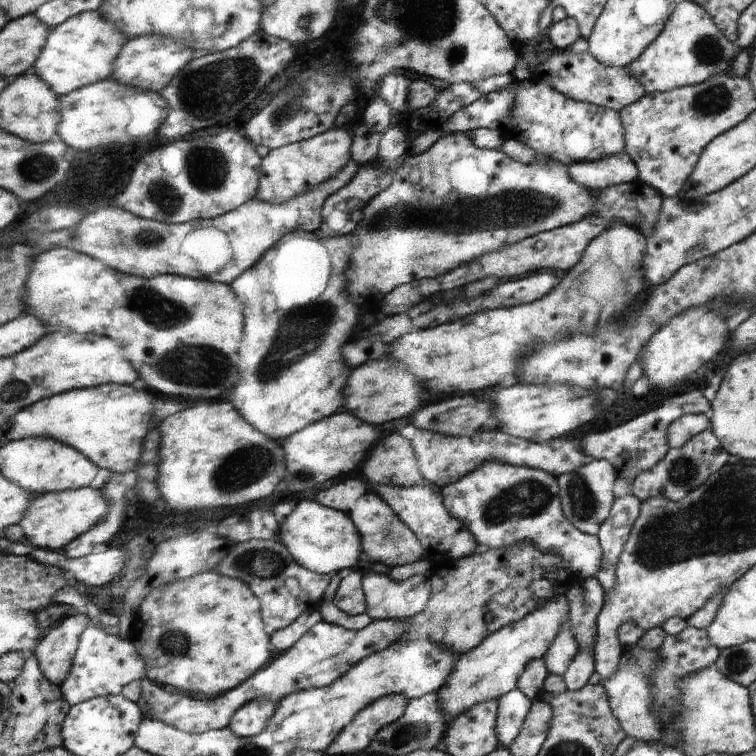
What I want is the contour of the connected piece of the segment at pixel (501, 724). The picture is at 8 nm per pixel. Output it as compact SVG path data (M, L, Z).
M517 688L503 695L499 700L499 720L496 723L500 744L509 748L516 736L523 730L523 724L530 714L532 699Z

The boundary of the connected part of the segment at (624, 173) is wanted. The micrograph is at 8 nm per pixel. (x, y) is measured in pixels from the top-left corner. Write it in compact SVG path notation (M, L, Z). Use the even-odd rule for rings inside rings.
M625 151L618 152L614 156L604 156L603 159L594 160L594 162L592 160L572 162L572 164L568 164L568 168L570 169L570 177L576 180L576 184L582 184L584 188L596 193L609 186L634 182L634 180L639 178L636 164L632 162L632 159Z

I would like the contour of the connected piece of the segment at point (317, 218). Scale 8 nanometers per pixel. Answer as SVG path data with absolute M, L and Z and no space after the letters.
M351 160L343 171L334 179L328 180L327 183L320 184L318 188L312 188L310 192L306 192L302 196L296 196L294 200L286 202L286 204L270 204L268 201L258 200L255 197L247 200L242 207L238 207L235 211L227 212L221 217L204 219L204 226L216 226L222 228L222 232L228 236L228 244L234 246L234 262L228 262L214 278L218 283L232 284L244 272L255 267L260 259L267 254L271 248L283 239L283 236L298 230L311 230L317 233L323 226L325 217L323 216L323 204L331 194L339 191L340 188L350 183L355 175L359 172L360 165Z

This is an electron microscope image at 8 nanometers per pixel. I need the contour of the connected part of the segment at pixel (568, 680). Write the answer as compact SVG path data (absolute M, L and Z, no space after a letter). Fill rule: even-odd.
M579 648L574 662L571 663L571 666L567 668L567 671L562 676L567 690L576 691L584 688L586 683L597 685L601 682L601 678L596 674L594 668L594 650Z

